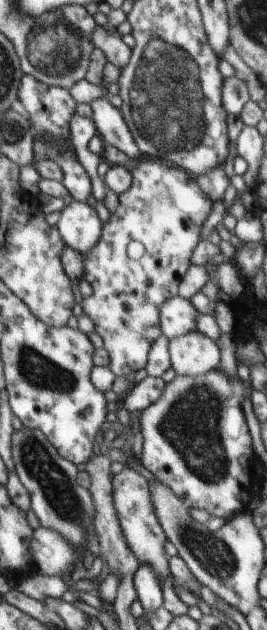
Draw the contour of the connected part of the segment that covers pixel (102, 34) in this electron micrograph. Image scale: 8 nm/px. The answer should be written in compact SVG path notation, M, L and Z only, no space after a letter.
M96 25L90 40L98 49L101 49L102 53L105 53L107 62L115 65L120 71L125 69L125 65L129 64L131 49L123 43L123 39L118 32L113 33L111 31L109 33L107 25Z

